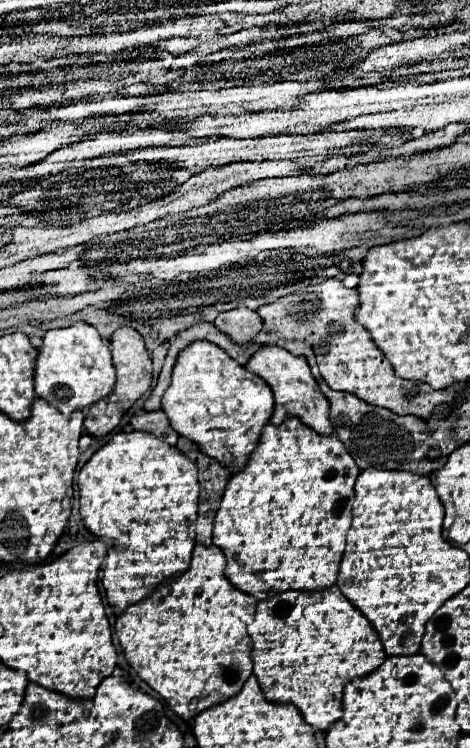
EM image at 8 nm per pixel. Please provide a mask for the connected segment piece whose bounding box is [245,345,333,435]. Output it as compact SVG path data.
M263 345L257 353L251 355L251 359L245 365L247 371L259 375L273 391L275 395L275 411L271 417L273 425L281 425L287 417L299 417L305 425L315 429L321 435L333 433L331 421L329 421L329 401L323 397L323 393L317 387L317 381L311 375L311 369L305 361L305 357L291 355L287 349L277 345Z

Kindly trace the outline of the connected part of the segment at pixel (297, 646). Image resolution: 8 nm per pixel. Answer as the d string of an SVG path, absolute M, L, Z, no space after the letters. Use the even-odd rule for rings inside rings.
M337 585L323 591L283 591L263 599L257 603L255 619L247 629L253 641L253 675L259 679L265 697L275 703L293 703L303 713L305 721L319 731L327 731L341 719L343 685L355 677L369 675L387 657L373 625L347 601Z

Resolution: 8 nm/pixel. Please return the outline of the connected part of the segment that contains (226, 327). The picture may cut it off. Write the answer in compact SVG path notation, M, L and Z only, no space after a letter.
M245 305L219 313L213 323L219 331L227 333L239 345L249 343L261 331L261 317L257 315L257 311L253 311Z

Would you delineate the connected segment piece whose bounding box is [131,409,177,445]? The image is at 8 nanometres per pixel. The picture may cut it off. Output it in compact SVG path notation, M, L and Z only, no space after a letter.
M161 409L145 411L143 415L133 415L131 425L133 425L133 429L149 431L149 433L155 433L157 437L161 437L161 439L167 439L169 445L175 445L175 441L177 441L177 433L171 429L169 419L165 417L165 413Z

